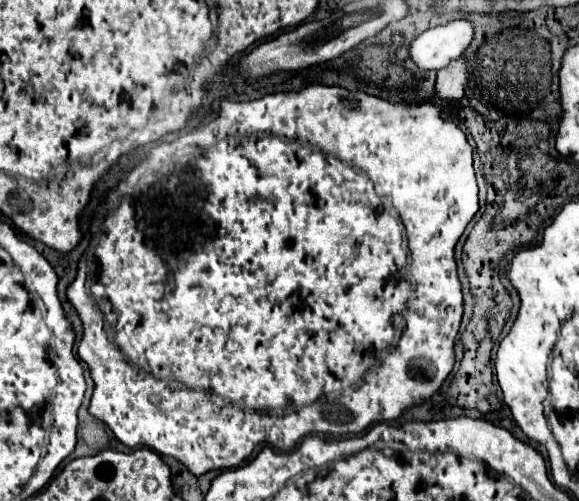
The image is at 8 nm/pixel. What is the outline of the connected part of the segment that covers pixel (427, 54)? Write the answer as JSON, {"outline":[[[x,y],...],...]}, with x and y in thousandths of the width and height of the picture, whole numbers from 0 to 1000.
{"outline":[[[781,40],[718,72],[705,92],[705,108],[725,140],[760,140],[798,108],[815,68],[819,56],[808,40]]]}

